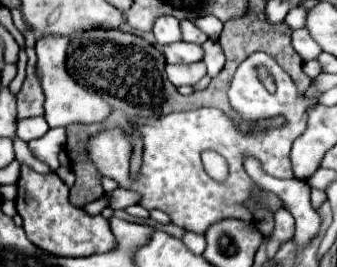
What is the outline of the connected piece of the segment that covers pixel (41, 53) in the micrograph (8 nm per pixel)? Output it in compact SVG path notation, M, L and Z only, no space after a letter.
M44 37L36 41L36 53L38 53L38 63L36 71L40 75L40 83L44 89L44 111L46 111L46 121L50 127L68 127L72 123L100 123L104 121L110 113L112 107L96 93L88 91L86 87L80 87L70 73L66 71L66 49L68 49L68 39L64 37Z

